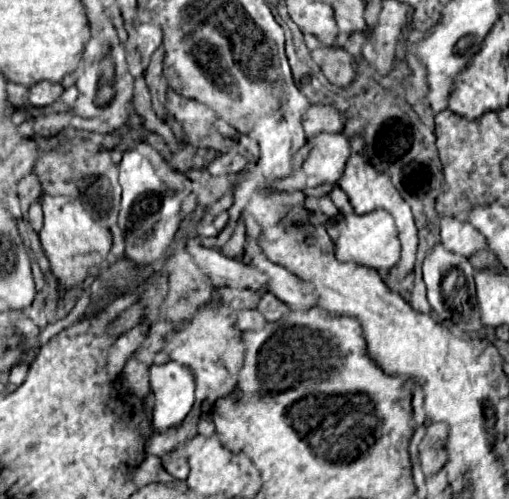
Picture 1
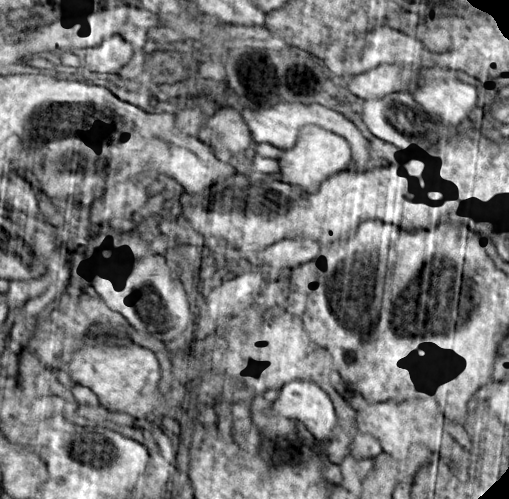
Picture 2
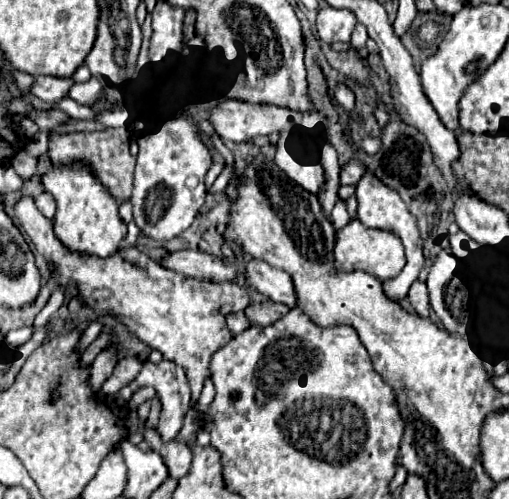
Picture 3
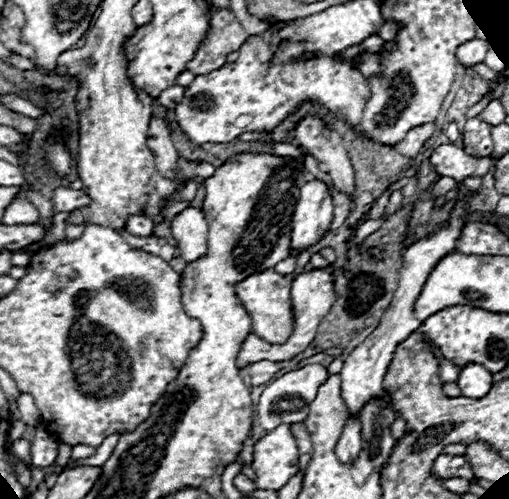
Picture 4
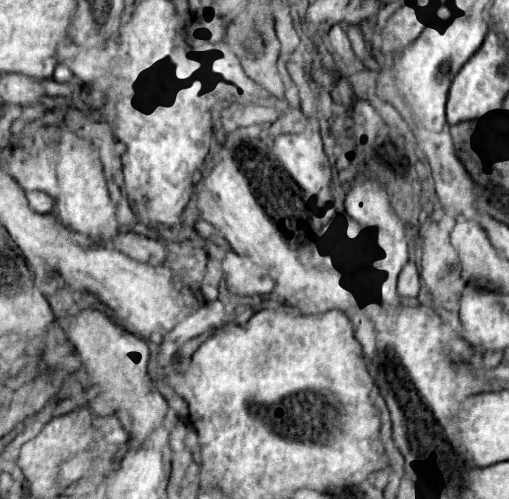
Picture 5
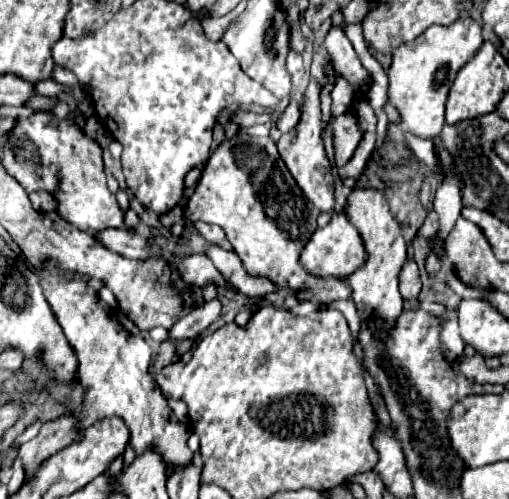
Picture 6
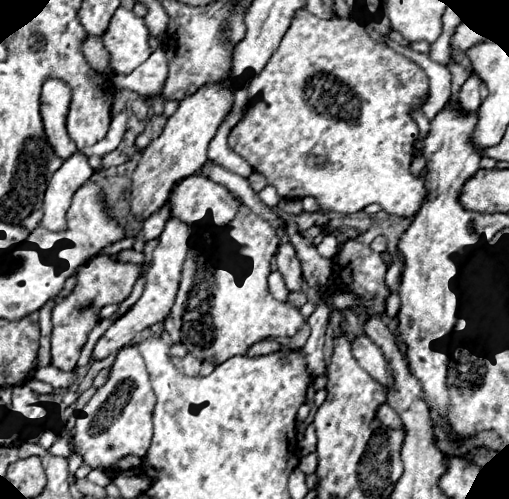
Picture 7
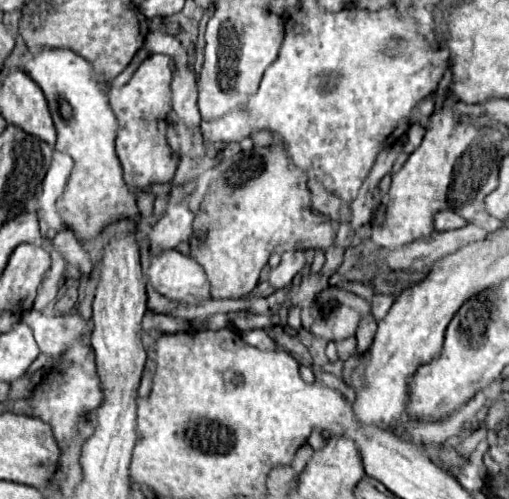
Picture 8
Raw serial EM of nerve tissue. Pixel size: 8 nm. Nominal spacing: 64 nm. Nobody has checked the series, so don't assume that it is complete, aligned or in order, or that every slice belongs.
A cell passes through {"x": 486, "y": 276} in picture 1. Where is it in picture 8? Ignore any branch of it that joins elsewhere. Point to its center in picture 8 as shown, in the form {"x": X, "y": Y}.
{"x": 14, "y": 351}

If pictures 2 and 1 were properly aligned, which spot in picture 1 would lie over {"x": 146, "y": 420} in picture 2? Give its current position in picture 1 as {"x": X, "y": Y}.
{"x": 56, "y": 279}

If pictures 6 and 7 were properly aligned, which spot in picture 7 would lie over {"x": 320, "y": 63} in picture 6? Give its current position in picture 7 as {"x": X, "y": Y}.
{"x": 88, "y": 355}

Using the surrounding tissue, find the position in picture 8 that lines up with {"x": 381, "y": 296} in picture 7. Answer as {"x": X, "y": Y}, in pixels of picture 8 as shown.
{"x": 369, "y": 310}

